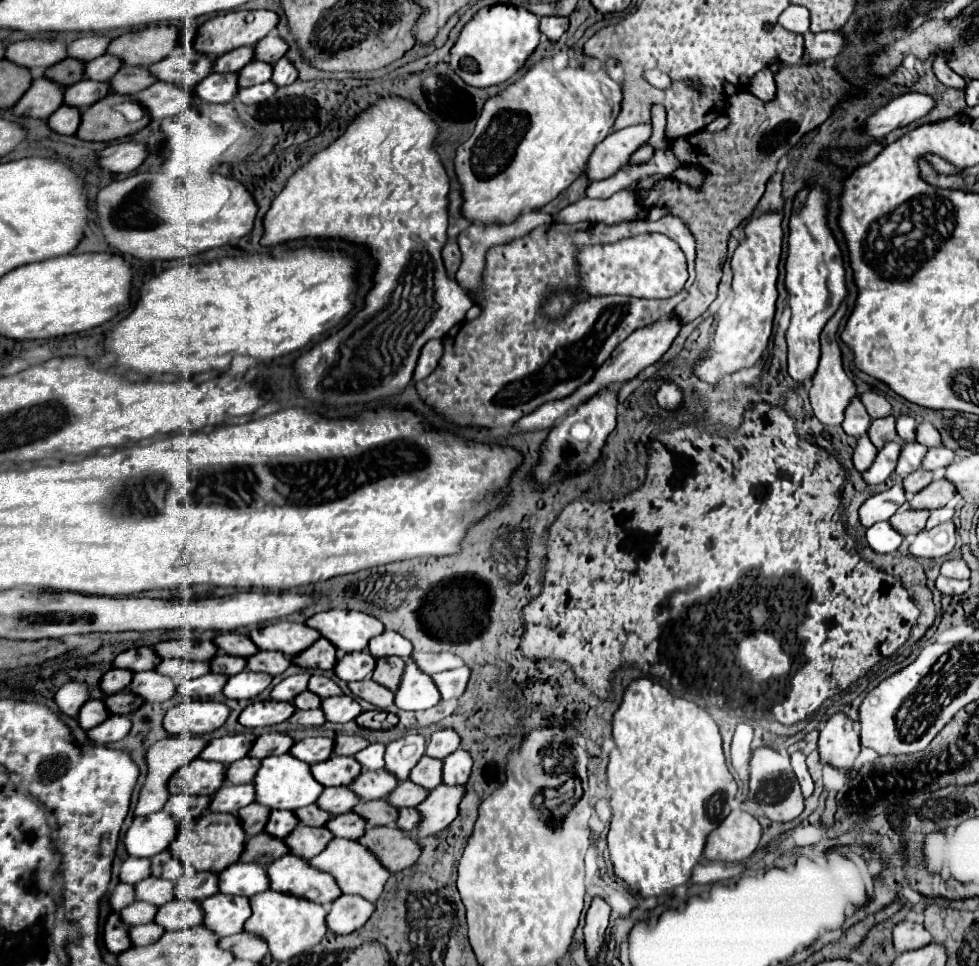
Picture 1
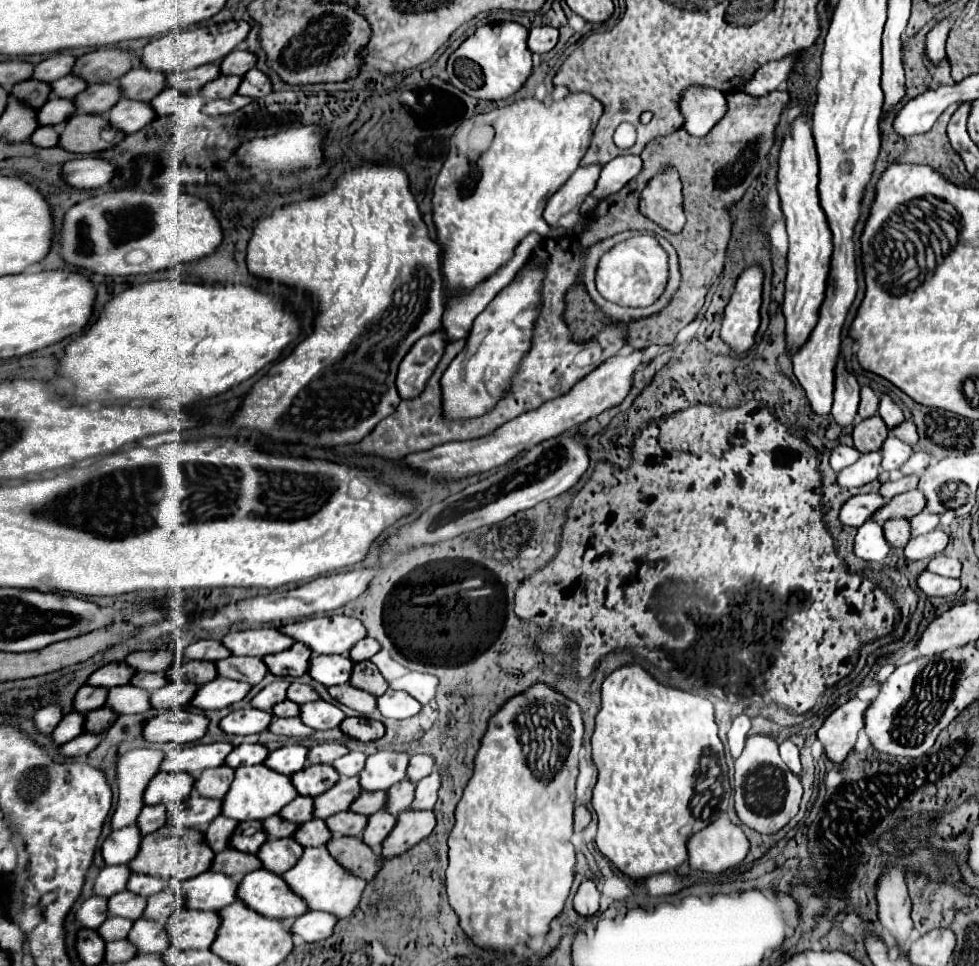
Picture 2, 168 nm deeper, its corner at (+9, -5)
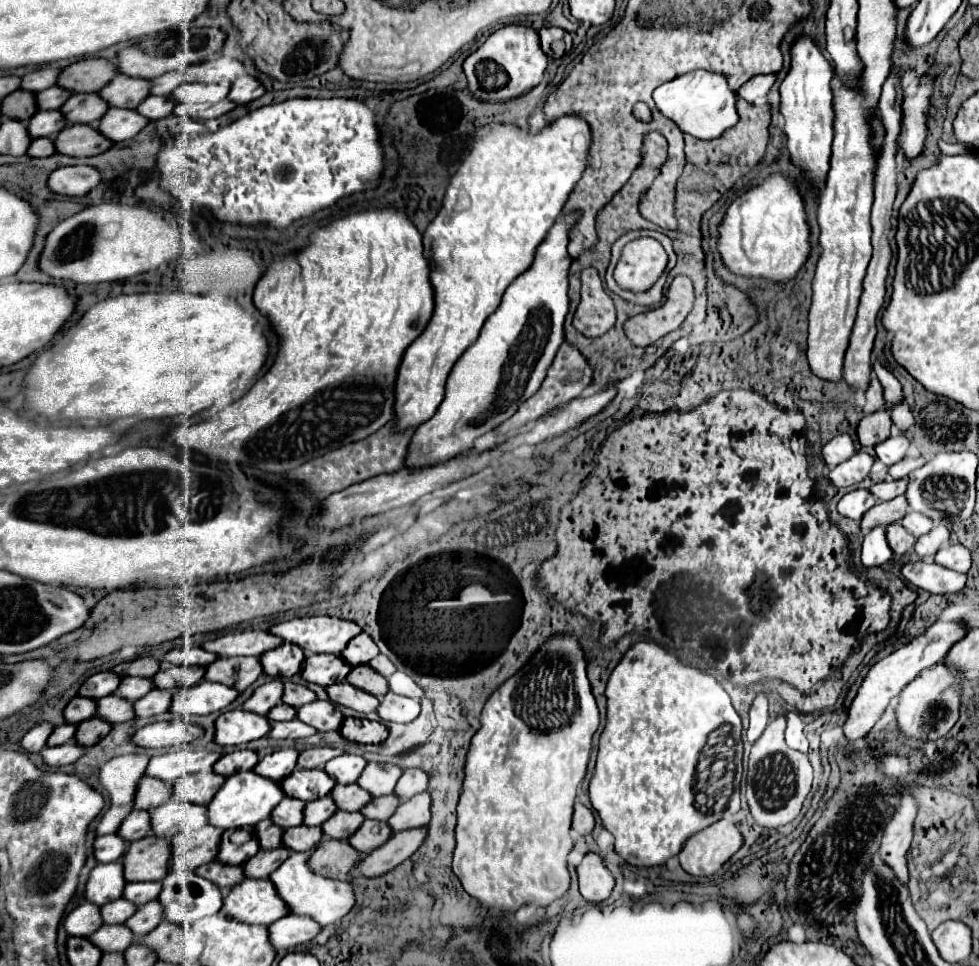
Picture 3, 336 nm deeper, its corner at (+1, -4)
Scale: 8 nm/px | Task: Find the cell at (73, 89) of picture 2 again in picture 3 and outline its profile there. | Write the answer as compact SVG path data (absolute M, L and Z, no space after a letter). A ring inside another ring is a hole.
M51 86L51 88L43 90L43 92L39 92L39 94L35 96L35 100L37 100L37 108L39 108L39 110L59 110L61 104L63 104L69 96L71 96L71 92L59 88L59 86Z

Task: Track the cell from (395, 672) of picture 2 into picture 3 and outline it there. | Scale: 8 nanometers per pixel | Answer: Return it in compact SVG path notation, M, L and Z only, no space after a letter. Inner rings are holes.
M377 654L371 662L369 662L369 666L373 668L373 670L377 670L379 674L383 674L383 676L389 676L393 670L395 670L395 666L389 662L389 658L387 656L383 656L383 654Z

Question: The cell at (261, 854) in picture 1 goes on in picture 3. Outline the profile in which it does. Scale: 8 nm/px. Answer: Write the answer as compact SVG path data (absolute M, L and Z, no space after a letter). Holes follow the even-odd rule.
M211 862L203 868L199 868L199 874L221 890L229 890L235 884L239 884L241 880L245 880L241 866L227 866L227 864L219 864L219 862Z

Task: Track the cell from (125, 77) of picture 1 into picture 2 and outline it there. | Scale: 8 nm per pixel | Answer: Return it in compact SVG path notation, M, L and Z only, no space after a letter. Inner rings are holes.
M91 83L87 91L75 97L75 105L79 103L77 113L107 113L121 99L119 83Z

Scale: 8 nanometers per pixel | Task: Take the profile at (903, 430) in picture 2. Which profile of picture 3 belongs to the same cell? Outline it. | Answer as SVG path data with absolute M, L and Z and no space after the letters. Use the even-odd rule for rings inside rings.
M905 400L893 404L893 406L889 408L889 414L891 414L891 420L893 420L893 424L895 424L897 428L907 430L909 426L913 426L913 414L911 414L911 410L909 410L909 406L907 406Z

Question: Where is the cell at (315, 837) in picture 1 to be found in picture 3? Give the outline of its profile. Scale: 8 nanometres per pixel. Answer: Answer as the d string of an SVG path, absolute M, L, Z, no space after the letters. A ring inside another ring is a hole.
M279 846L275 850L267 850L267 852L259 850L253 858L249 858L243 864L243 874L245 874L245 878L255 878L255 880L267 878L287 856L289 856L289 852L283 846Z

